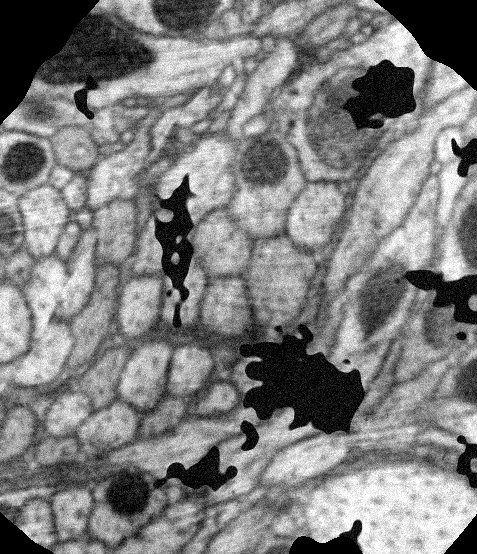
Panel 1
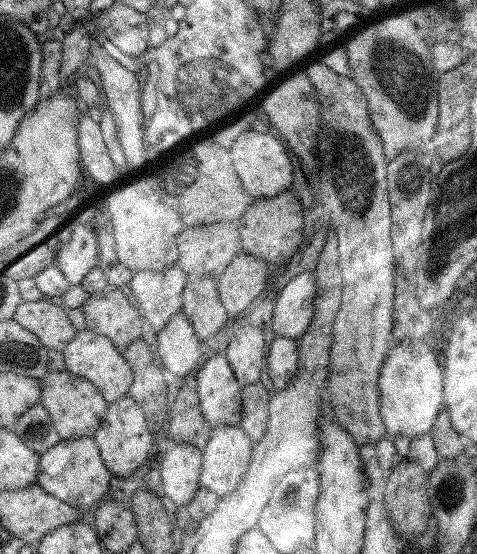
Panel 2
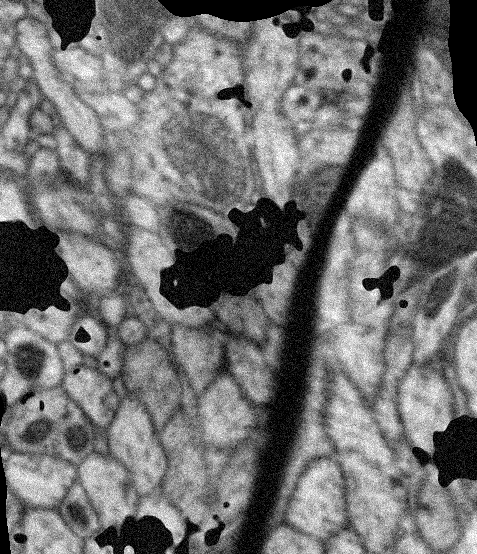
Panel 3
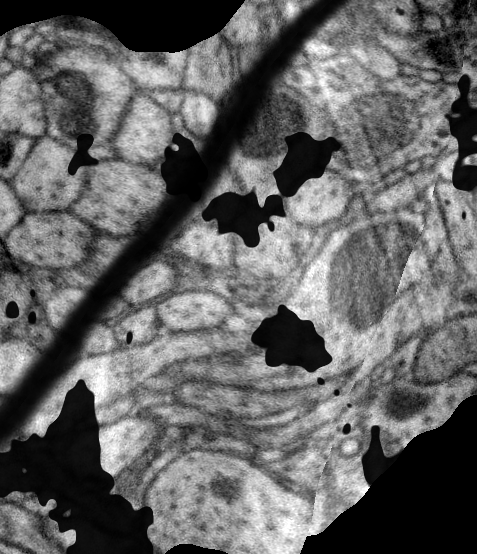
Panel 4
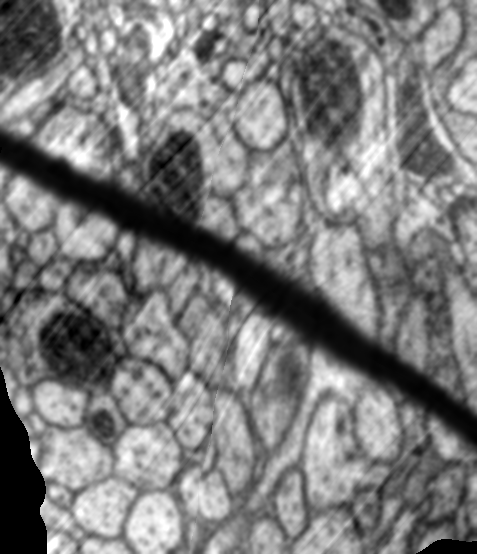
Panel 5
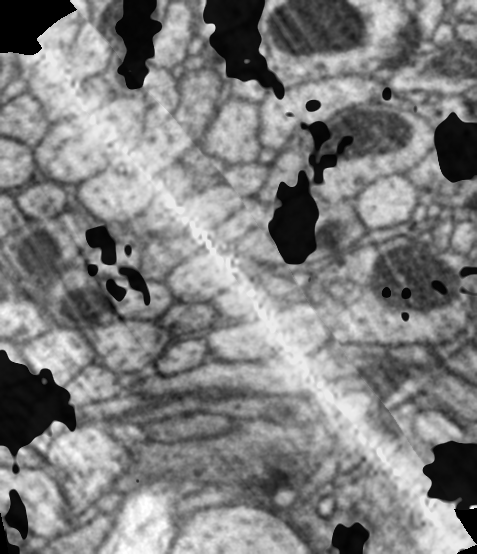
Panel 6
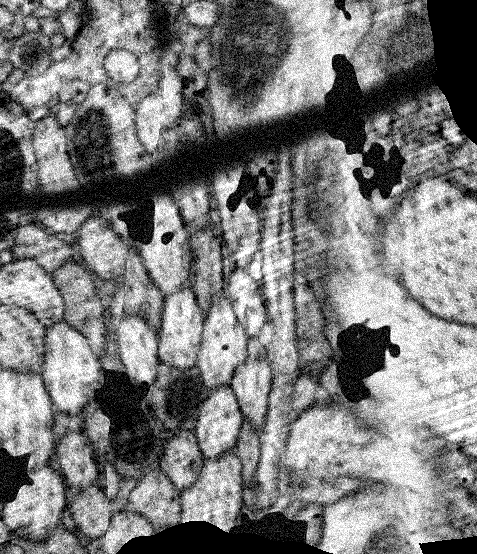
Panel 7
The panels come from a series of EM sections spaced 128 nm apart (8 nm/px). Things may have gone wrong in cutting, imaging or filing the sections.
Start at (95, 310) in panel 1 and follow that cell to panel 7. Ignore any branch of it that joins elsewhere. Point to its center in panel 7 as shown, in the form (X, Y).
(85, 311)

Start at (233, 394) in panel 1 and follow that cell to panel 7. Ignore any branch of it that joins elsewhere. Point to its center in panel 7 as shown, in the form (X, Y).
(247, 298)

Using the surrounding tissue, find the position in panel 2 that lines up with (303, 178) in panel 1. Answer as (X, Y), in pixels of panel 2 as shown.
(225, 154)

